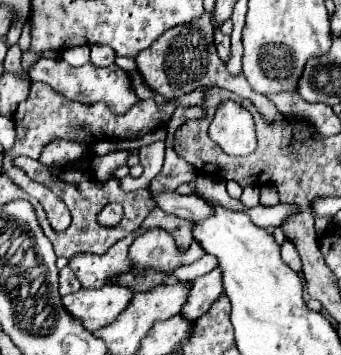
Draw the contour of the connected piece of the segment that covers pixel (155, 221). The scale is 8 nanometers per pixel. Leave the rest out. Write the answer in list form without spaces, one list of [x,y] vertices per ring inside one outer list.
[[[156,208],[156,210],[152,210],[148,214],[148,218],[144,220],[144,224],[142,224],[140,230],[148,230],[148,228],[154,228],[154,226],[160,226],[160,228],[168,230],[174,236],[176,246],[184,250],[192,242],[192,225],[193,223],[189,220],[183,220],[178,218],[178,216],[160,212],[160,208]]]

